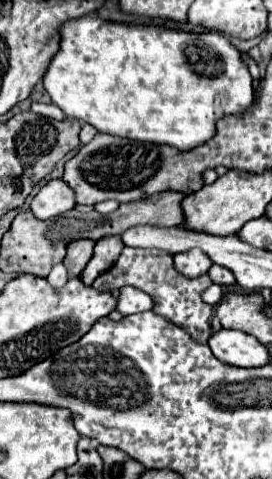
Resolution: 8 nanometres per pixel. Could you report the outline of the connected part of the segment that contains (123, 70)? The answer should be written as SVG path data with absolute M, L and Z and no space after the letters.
M99 16L67 20L59 30L59 50L51 58L43 86L65 116L85 120L99 132L189 150L211 140L219 118L241 114L255 100L253 78L241 52L219 32L195 34L151 24L119 24Z

